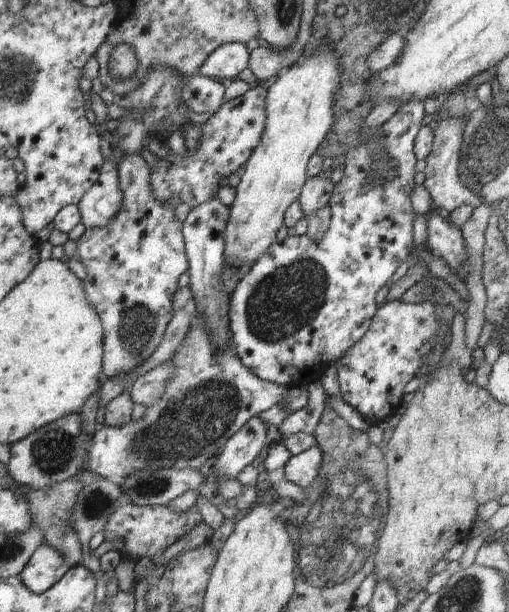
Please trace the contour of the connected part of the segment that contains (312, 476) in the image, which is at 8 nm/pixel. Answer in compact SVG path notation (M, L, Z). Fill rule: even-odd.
M318 446L293 456L285 465L285 480L307 490L319 477L323 461L323 452Z

